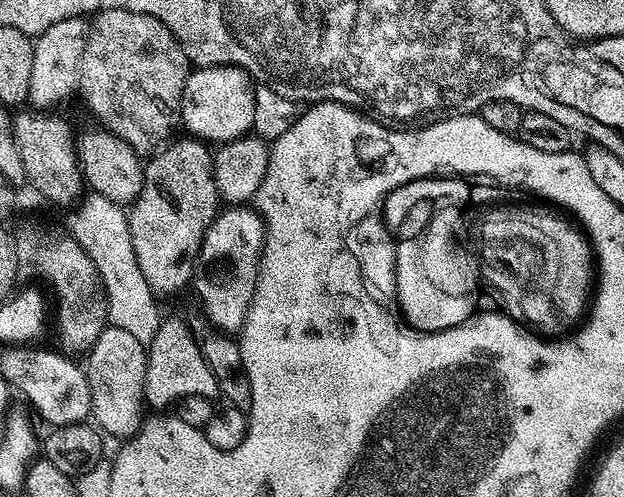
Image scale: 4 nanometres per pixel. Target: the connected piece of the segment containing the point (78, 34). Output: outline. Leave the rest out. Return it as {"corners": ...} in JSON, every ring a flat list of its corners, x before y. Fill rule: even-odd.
{"corners":[[69,17,52,23,48,31,33,38,32,87,29,104,43,111,53,110,70,92,78,89,80,59,84,59,86,40,90,37,91,22,86,17]]}

